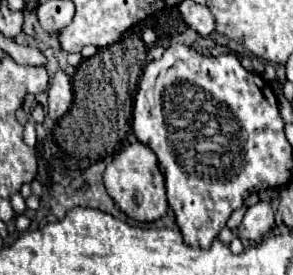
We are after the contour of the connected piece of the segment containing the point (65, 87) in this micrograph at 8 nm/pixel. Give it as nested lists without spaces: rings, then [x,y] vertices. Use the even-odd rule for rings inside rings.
[[[58,71],[48,87],[48,117],[52,121],[58,121],[70,109],[70,105],[72,105],[70,77],[64,71]]]

